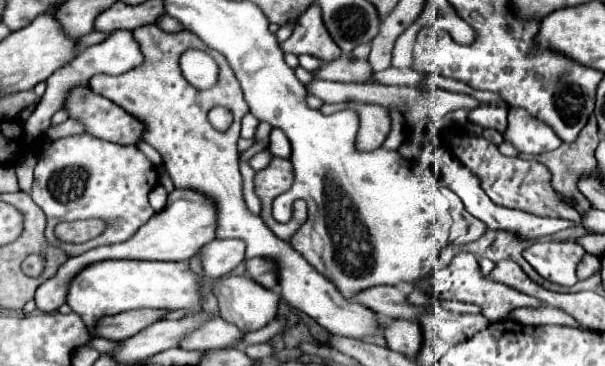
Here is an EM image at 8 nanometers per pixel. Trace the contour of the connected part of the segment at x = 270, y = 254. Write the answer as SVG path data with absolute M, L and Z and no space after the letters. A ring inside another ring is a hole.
M145 24L141 28L135 28L133 36L143 50L145 58L143 64L119 76L109 74L93 76L91 78L93 92L109 98L125 112L137 116L137 120L143 122L145 126L143 140L161 154L163 166L169 178L173 180L175 188L195 190L213 202L213 206L217 208L217 238L239 238L247 244L245 258L259 256L275 262L279 276L277 284L283 290L281 296L293 308L311 316L331 334L363 340L367 336L383 332L387 326L387 320L383 316L379 316L377 312L373 312L363 304L347 302L337 292L337 288L327 278L317 274L315 268L309 262L305 262L305 258L287 240L275 236L265 226L261 216L253 216L253 212L249 212L243 200L243 178L239 172L239 152L237 152L241 118L249 112L249 106L243 100L241 86L237 84L237 78L229 68L227 60L219 52L207 48L207 44L189 30L169 34L157 28L155 24ZM187 48L205 50L217 62L219 80L213 88L199 90L183 78L179 68L179 56ZM219 104L227 104L227 108L235 116L235 122L227 132L219 132L207 122L207 112Z

